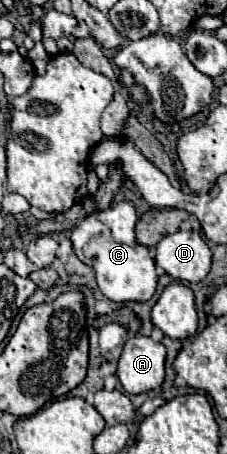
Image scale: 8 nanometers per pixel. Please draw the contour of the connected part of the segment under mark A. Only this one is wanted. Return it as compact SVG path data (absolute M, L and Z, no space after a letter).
M145 335L127 339L119 357L117 375L127 393L159 389L165 379L165 345Z

